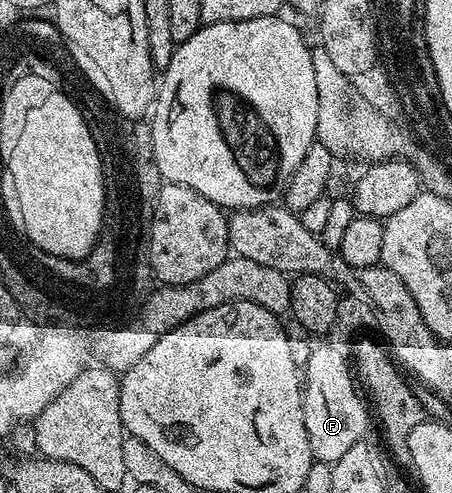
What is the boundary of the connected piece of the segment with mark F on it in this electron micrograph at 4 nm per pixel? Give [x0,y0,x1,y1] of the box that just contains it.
[302,346,370,464]

